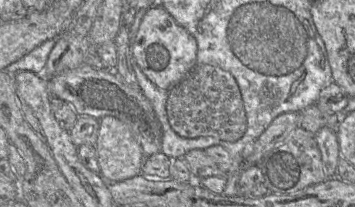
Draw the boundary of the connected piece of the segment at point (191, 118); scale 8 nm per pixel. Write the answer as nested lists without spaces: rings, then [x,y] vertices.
[[[197,64],[178,84],[168,90],[166,111],[172,129],[186,138],[213,136],[233,142],[239,140],[247,128],[246,112],[236,79],[228,71],[211,64]]]

